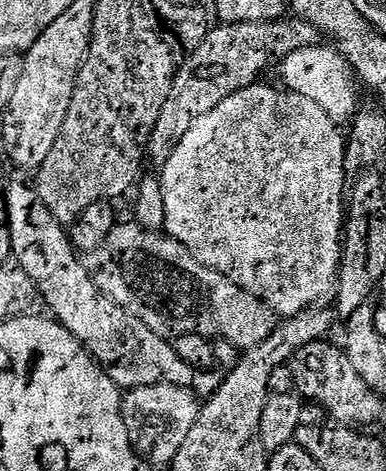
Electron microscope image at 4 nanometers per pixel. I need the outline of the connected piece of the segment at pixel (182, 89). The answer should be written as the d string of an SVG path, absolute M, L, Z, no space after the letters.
M301 18L286 19L247 24L223 23L221 26L211 27L202 45L181 61L171 94L168 95L159 121L152 130L148 156L150 160L155 160L155 165L165 164L171 148L182 141L184 134L188 134L194 121L216 110L216 106L220 106L224 98L232 98L232 94L254 87L277 60L285 61L294 52L315 47L319 43L320 33L308 21Z

